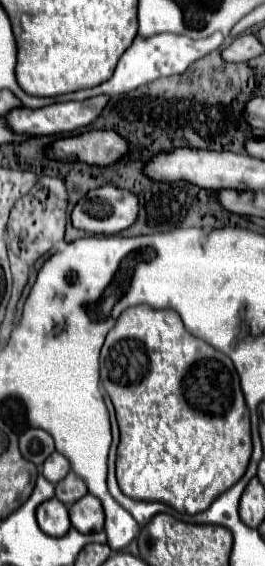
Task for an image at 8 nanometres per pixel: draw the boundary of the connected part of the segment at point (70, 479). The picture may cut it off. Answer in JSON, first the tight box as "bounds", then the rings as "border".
{"bounds":[55,471,87,507],"border":[[[71,471],[63,481],[59,481],[59,483],[55,485],[55,497],[61,499],[67,507],[73,505],[75,501],[79,501],[79,499],[85,497],[85,495],[87,495],[87,485],[85,485],[85,481],[83,481],[79,475],[75,475],[73,471]]]}

